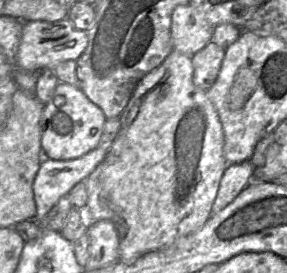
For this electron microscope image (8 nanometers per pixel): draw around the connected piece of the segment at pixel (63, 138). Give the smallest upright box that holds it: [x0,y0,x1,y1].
[41,82,106,160]

